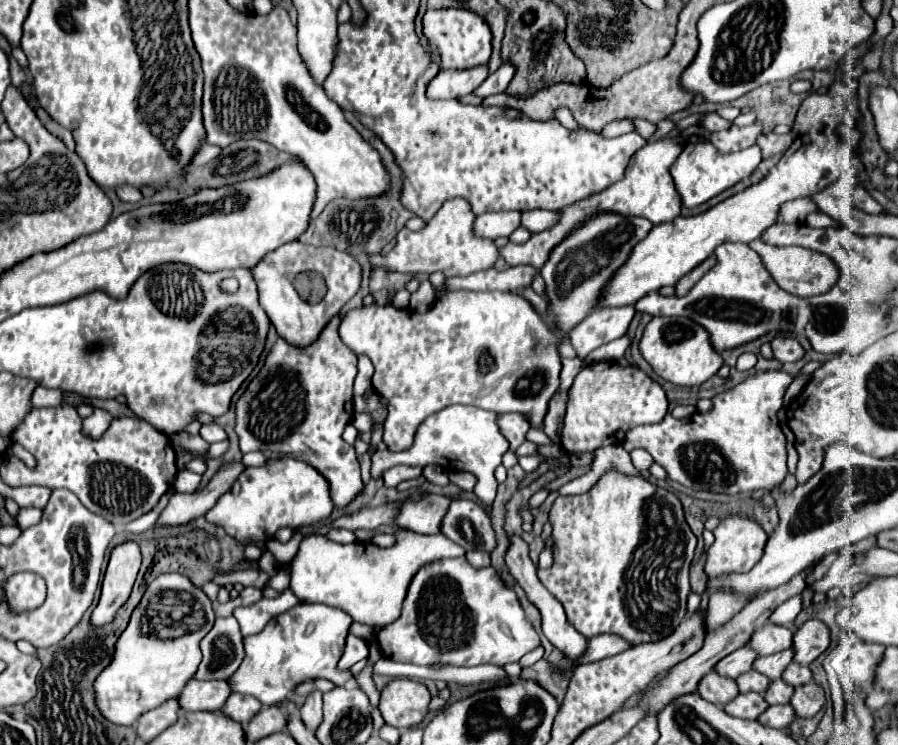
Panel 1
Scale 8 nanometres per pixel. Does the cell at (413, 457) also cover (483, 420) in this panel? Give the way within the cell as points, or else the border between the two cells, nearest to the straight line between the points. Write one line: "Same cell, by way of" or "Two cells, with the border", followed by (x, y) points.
Same cell, by way of (447, 434)

